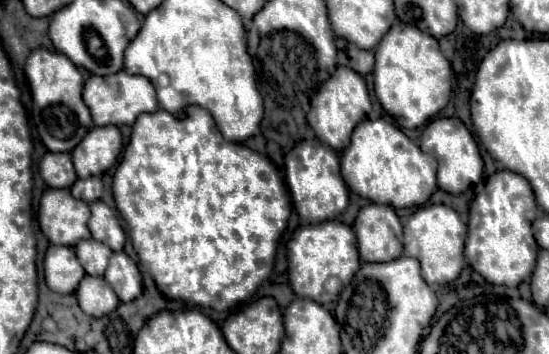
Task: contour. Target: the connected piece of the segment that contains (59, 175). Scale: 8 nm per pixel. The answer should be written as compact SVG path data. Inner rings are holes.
M45 153L39 161L39 173L49 187L67 189L77 179L69 153Z

